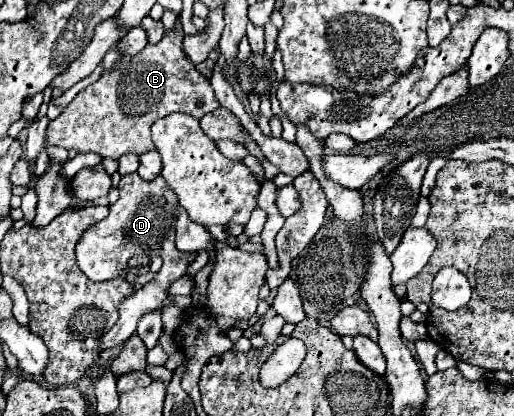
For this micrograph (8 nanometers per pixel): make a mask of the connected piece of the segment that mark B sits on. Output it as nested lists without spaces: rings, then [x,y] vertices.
[[[177,17],[175,29],[167,31],[165,37],[159,43],[155,43],[155,45],[149,43],[141,53],[137,53],[133,57],[125,55],[121,59],[121,63],[115,65],[115,69],[103,71],[99,81],[95,81],[93,85],[83,89],[67,105],[67,109],[55,121],[49,123],[47,143],[49,145],[59,145],[59,147],[65,147],[65,149],[73,147],[79,153],[91,151],[91,153],[97,153],[101,157],[111,157],[111,159],[119,159],[125,153],[141,155],[143,151],[155,149],[149,129],[157,119],[173,113],[173,111],[187,113],[187,115],[193,115],[193,117],[201,119],[203,115],[215,111],[219,107],[219,103],[215,99],[213,87],[211,87],[209,79],[195,69],[191,59],[187,61],[187,55],[183,51],[183,37],[185,37],[185,33],[183,33],[183,25],[181,25],[181,17]]]

